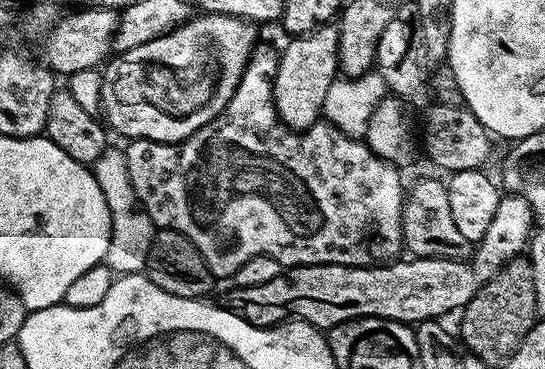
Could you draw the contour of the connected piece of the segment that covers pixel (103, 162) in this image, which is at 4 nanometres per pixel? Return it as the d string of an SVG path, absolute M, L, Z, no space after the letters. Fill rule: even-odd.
M107 147L91 168L97 177L99 191L103 191L103 199L107 199L107 207L111 211L111 239L104 264L117 275L140 273L144 270L147 255L151 251L155 226L142 209L141 202L135 195L135 187L131 187L131 175L127 175L127 159L124 152L120 148Z

